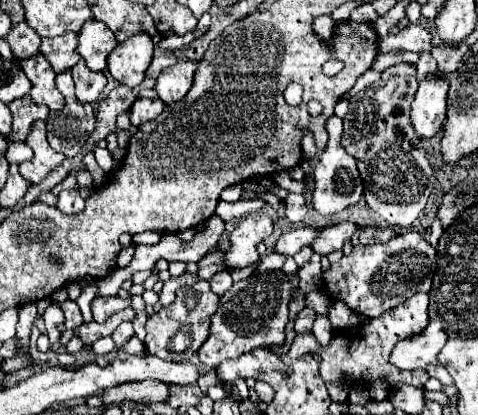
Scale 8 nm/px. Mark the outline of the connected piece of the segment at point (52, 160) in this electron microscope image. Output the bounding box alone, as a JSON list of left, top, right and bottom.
[19,122,65,184]

